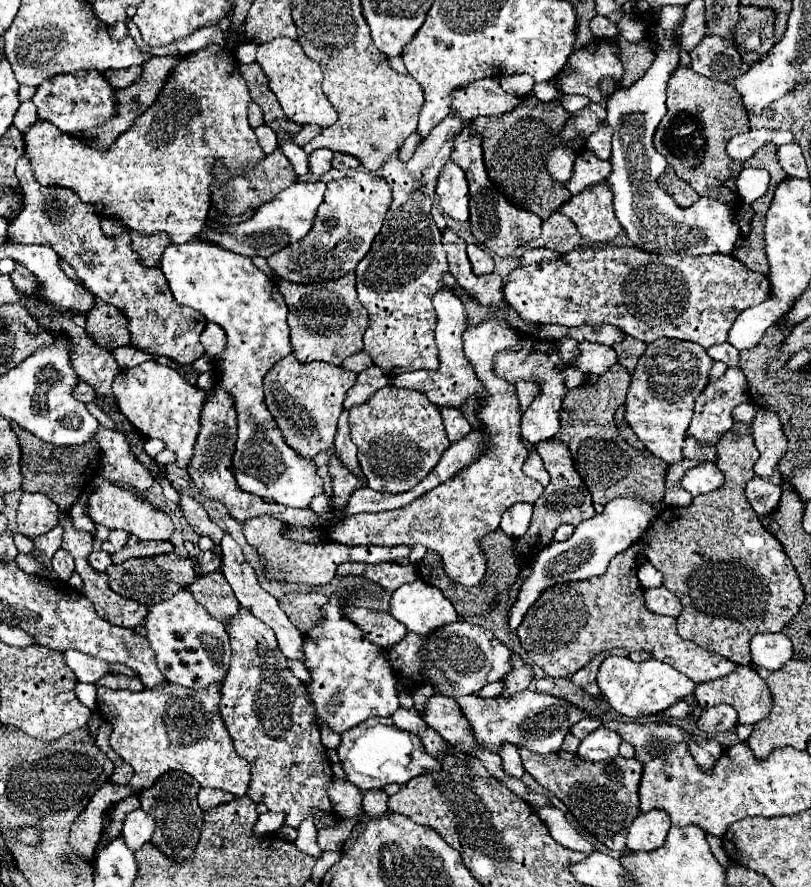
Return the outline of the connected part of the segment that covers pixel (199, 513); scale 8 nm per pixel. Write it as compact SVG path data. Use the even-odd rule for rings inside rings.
M180 494L180 510L182 510L182 516L188 520L188 524L192 526L192 530L196 534L200 534L200 536L210 536L214 540L214 548L218 550L224 532L222 532L222 528L218 524L214 524L208 518L202 504L196 502L194 498L186 496L186 494Z

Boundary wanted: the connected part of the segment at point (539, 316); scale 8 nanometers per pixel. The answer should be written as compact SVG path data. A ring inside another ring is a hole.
M584 244L554 262L540 262L512 270L504 292L506 300L518 310L518 314L536 324L612 324L642 342L654 342L660 336L668 336L696 342L708 350L728 340L728 330L742 310L766 300L770 294L770 282L764 274L748 270L730 254L688 256L680 252L662 256L628 246Z

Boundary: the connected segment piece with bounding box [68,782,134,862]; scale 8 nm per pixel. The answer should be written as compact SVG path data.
M102 784L102 788L90 798L90 802L86 804L84 812L74 820L72 828L70 828L70 836L68 836L68 844L70 848L82 858L92 862L94 852L96 852L96 842L100 840L102 834L102 820L108 812L108 808L112 808L116 802L120 802L122 798L132 796L134 790L124 784Z

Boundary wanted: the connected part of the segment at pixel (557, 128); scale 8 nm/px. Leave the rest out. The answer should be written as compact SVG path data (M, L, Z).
M534 92L520 96L518 104L504 116L486 116L474 120L474 130L482 134L484 164L494 186L514 204L538 214L546 220L572 194L566 186L554 182L546 172L546 158L558 146L560 134L572 114L564 110L560 100L540 102Z

